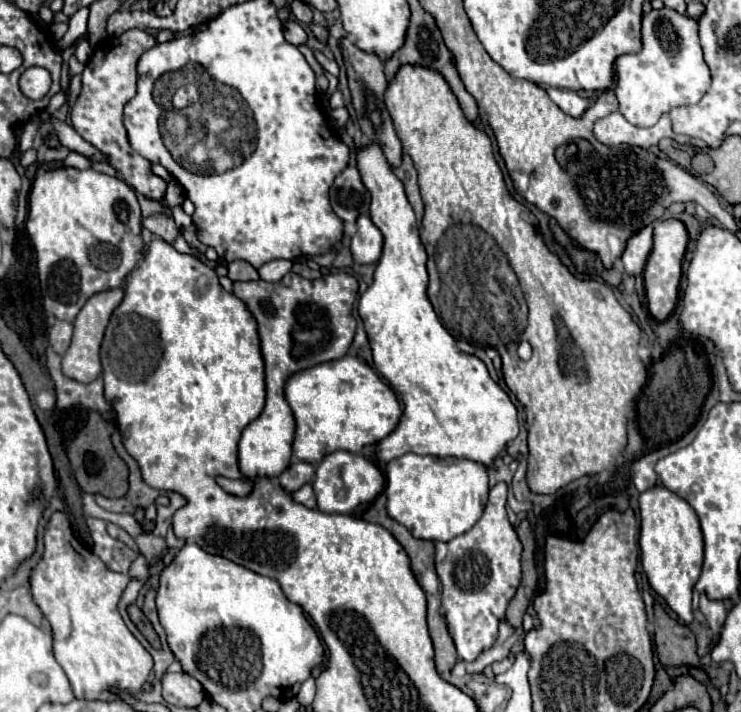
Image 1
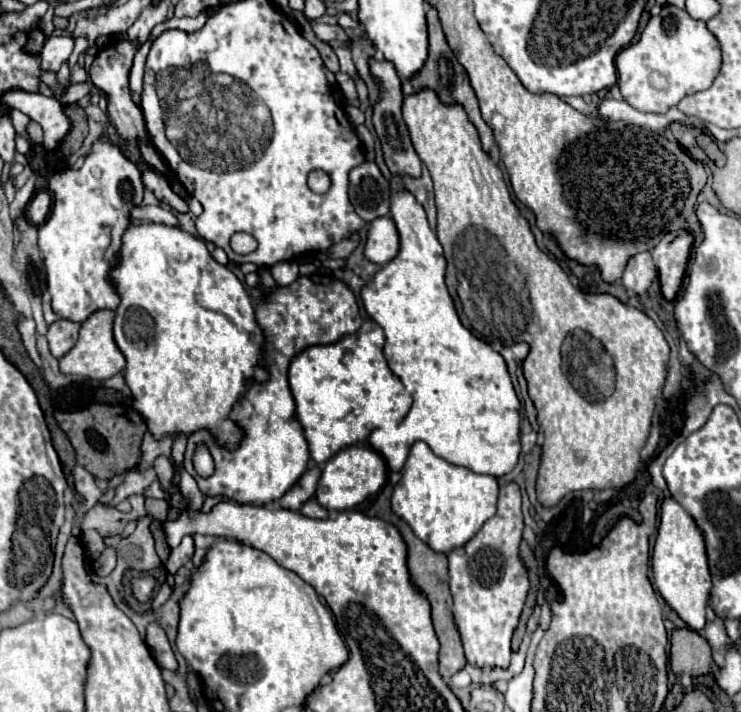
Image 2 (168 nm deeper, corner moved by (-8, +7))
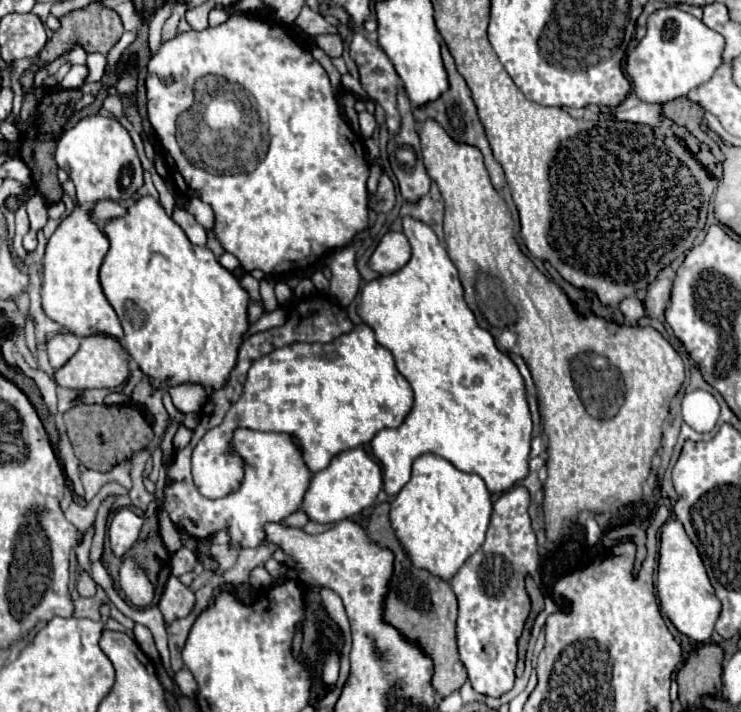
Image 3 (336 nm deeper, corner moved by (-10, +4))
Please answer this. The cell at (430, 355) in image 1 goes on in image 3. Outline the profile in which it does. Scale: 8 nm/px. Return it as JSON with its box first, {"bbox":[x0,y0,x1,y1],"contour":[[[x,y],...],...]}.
{"bbox":[357,216,533,496],"contour":[[[403,216],[401,220],[403,234],[411,244],[411,260],[401,270],[367,282],[361,290],[361,302],[357,306],[357,314],[373,328],[379,344],[391,350],[397,370],[411,384],[415,394],[413,408],[405,422],[399,428],[381,430],[371,440],[373,456],[383,466],[385,492],[389,496],[397,494],[409,482],[413,460],[425,452],[449,460],[461,472],[479,474],[493,494],[509,490],[529,472],[527,462],[533,424],[525,400],[523,378],[513,360],[495,346],[493,336],[477,326],[473,312],[463,300],[457,268],[433,228],[411,216]]]}

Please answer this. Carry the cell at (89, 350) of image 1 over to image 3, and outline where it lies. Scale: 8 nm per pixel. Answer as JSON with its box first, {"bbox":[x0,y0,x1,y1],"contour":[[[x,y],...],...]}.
{"bbox":[55,334,131,390],"contour":[[[93,334],[81,340],[81,348],[77,354],[69,358],[65,366],[55,372],[55,380],[61,388],[71,390],[89,390],[89,388],[117,388],[127,382],[131,374],[131,360],[121,342],[109,334]]]}

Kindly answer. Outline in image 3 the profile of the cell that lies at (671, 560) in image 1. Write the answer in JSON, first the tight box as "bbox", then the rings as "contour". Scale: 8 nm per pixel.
{"bbox":[657,518,719,642],"contour":[[[669,518],[661,528],[657,596],[663,614],[675,624],[675,628],[681,634],[689,636],[695,642],[707,642],[711,638],[715,620],[719,616],[719,600],[709,582],[699,550],[695,548],[683,524],[677,518]]]}

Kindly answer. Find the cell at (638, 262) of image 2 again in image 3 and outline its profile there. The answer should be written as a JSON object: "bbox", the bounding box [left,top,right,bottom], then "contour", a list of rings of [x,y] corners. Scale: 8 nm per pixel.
{"bbox":[619,296,645,324],"contour":[[[627,296],[621,304],[619,304],[621,312],[625,314],[625,320],[629,320],[631,324],[635,324],[643,314],[645,314],[645,308],[643,308],[643,300],[639,300],[637,296]]]}

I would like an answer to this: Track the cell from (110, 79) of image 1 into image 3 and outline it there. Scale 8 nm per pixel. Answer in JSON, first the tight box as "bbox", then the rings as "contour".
{"bbox":[173,206,207,246],"contour":[[[175,206],[175,210],[173,210],[173,220],[185,230],[185,234],[189,236],[189,240],[191,240],[193,244],[199,244],[199,246],[205,244],[205,238],[207,238],[205,228],[203,228],[187,210]]]}

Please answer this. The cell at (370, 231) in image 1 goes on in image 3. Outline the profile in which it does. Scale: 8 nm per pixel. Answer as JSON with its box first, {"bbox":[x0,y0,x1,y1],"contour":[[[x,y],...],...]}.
{"bbox":[369,230,411,274],"contour":[[[389,230],[377,244],[375,252],[371,254],[369,266],[379,274],[391,274],[403,268],[403,264],[407,264],[409,258],[411,258],[411,248],[405,234]]]}

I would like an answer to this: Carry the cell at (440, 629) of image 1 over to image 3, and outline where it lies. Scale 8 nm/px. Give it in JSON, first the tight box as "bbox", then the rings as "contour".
{"bbox":[367,502,467,696],"contour":[[[381,502],[375,506],[367,532],[369,532],[371,540],[393,550],[393,554],[395,554],[395,574],[393,574],[391,588],[387,594],[385,620],[391,622],[395,628],[399,628],[409,640],[415,640],[433,658],[433,664],[435,664],[433,688],[439,694],[449,696],[453,690],[459,690],[463,686],[463,682],[467,680],[465,666],[457,654],[457,638],[455,638],[457,598],[455,598],[449,582],[445,582],[443,578],[439,578],[427,570],[415,568],[411,564],[411,558],[403,550],[401,542],[395,536],[393,526],[391,526],[389,502]]]}

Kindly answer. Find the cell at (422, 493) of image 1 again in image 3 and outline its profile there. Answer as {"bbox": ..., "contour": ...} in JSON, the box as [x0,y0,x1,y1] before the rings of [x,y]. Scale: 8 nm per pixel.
{"bbox":[391,454,493,580],"contour":[[[423,454],[413,462],[411,480],[391,502],[391,524],[405,552],[417,568],[425,568],[449,580],[461,564],[483,544],[493,514],[491,492],[475,474],[451,468],[435,454]]]}

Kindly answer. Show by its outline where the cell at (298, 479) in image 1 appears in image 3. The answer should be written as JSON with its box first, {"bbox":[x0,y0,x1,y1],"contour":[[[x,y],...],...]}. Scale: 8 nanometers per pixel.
{"bbox":[285,508,309,528],"contour":[[[299,508],[299,510],[295,510],[291,516],[285,518],[285,524],[287,524],[287,526],[295,526],[295,528],[303,528],[303,526],[307,524],[307,520],[309,520],[307,514],[303,512],[303,508]]]}

